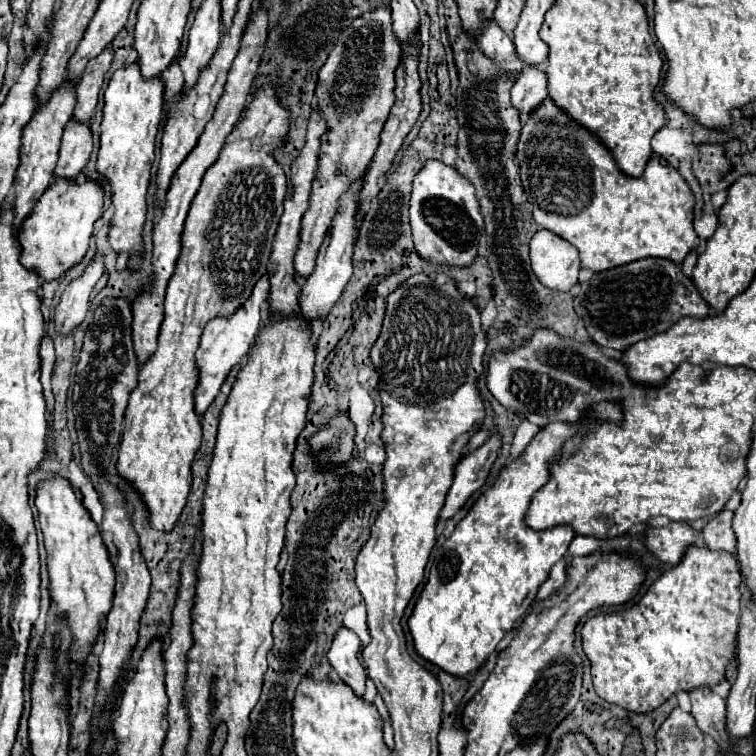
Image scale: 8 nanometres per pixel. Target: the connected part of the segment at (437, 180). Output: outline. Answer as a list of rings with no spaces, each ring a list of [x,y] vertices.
[[[430,160],[414,178],[414,190],[410,198],[410,226],[412,242],[420,258],[432,264],[444,264],[450,268],[466,268],[478,256],[480,238],[484,232],[484,218],[474,184],[446,166],[440,160]]]

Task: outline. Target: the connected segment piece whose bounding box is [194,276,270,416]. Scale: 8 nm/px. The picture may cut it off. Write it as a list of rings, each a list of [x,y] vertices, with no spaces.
[[[262,276],[262,280],[258,280],[258,284],[254,286],[250,300],[240,308],[240,312],[234,312],[226,318],[218,318],[218,320],[212,320],[210,324],[206,324],[202,340],[200,340],[200,348],[196,350],[198,386],[194,390],[194,412],[198,416],[202,416],[206,412],[206,408],[212,404],[212,400],[216,398],[216,394],[218,394],[222,382],[226,380],[228,372],[232,370],[232,366],[236,366],[252,348],[256,334],[262,326],[260,306],[266,302],[268,294],[270,294],[270,280],[268,280],[268,276]]]

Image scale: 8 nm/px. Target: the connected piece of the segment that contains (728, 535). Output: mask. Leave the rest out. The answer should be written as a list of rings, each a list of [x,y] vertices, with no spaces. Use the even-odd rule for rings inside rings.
[[[722,510],[704,526],[702,536],[710,550],[736,554],[736,536],[732,532],[732,518],[734,518],[734,512]]]

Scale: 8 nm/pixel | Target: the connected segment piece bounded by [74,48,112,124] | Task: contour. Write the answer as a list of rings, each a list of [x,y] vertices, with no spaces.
[[[106,48],[100,56],[90,60],[86,64],[86,70],[82,74],[82,80],[76,86],[76,108],[74,108],[74,120],[80,124],[88,124],[92,120],[96,102],[98,102],[98,92],[104,82],[104,74],[108,72],[112,62],[112,52]]]

